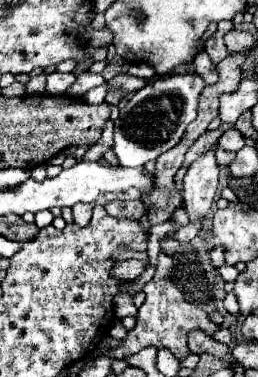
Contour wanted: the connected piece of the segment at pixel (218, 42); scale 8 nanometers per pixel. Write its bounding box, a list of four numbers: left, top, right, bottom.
[204,20,232,64]

